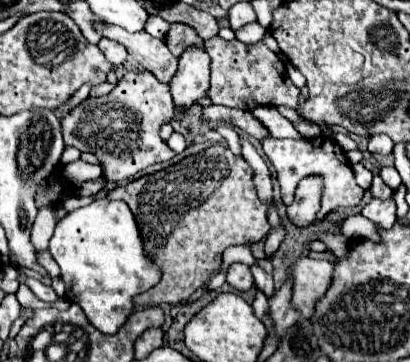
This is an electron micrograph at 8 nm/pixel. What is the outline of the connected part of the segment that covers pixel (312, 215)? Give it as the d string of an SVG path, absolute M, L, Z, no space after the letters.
M304 178L296 190L294 202L288 206L286 214L288 220L298 226L310 226L316 220L316 212L320 210L320 190L322 190L322 178Z

